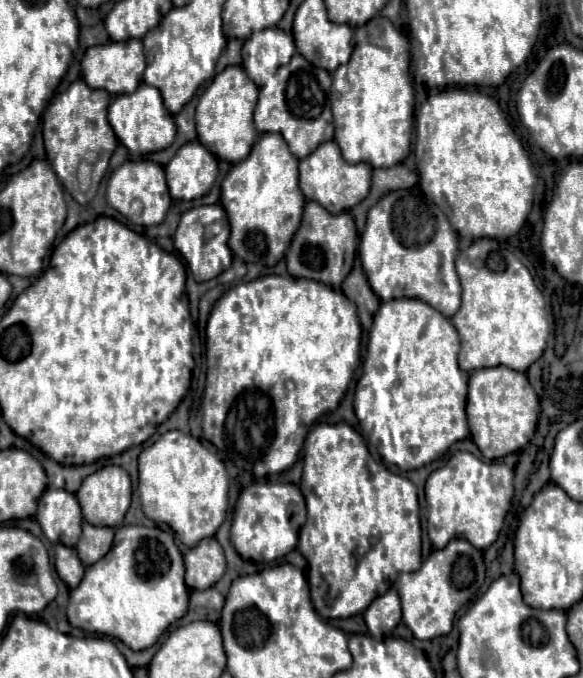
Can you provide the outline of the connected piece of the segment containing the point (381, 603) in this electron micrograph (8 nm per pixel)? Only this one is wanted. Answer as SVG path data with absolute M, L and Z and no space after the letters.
M391 588L383 596L375 598L369 608L363 614L365 624L369 628L369 634L375 640L383 640L391 634L391 630L399 624L401 620L401 602L397 596L397 590Z

